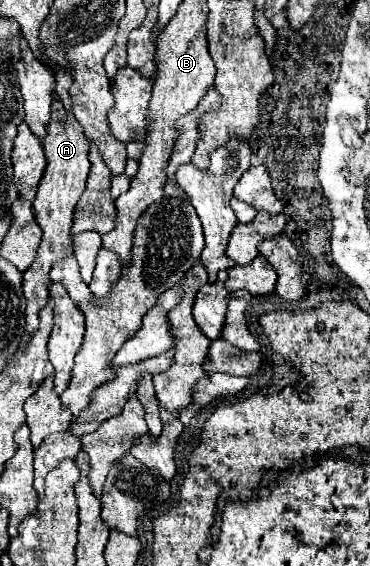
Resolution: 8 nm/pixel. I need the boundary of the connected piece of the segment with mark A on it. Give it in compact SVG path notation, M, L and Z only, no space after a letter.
M56 100L52 102L52 118L48 124L48 136L44 140L44 154L46 154L46 170L38 184L36 200L32 202L36 212L36 222L42 228L42 242L36 252L36 260L32 266L24 272L24 298L28 302L26 306L26 334L22 336L22 344L30 340L30 334L38 328L38 312L48 302L48 288L50 288L50 266L56 260L62 260L74 252L72 246L72 216L74 208L86 188L86 178L90 172L90 160L88 160L88 140L84 136L82 126L76 122L74 114L66 112L64 106Z

